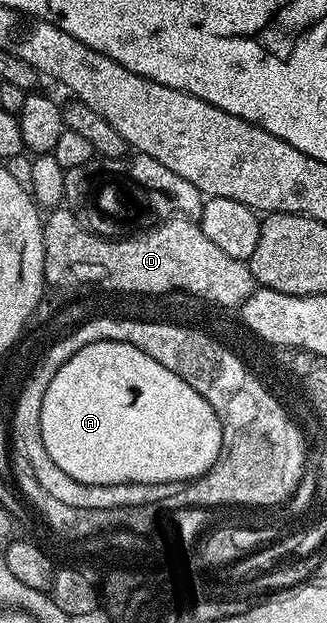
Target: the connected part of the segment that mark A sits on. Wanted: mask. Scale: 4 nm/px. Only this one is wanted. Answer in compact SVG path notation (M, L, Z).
M99 341L79 349L51 377L47 393L43 393L41 428L57 463L87 485L123 485L123 481L182 485L213 470L221 456L221 426L215 411L143 349L119 341Z

